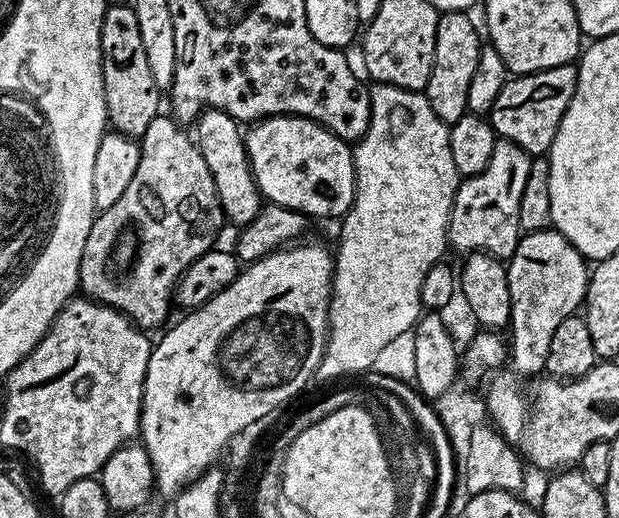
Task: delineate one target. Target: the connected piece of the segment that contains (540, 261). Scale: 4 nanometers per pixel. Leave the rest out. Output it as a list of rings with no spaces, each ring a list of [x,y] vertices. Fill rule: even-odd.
[[[555,228],[540,229],[536,233],[524,233],[518,247],[507,258],[508,286],[510,287],[510,319],[506,333],[506,345],[510,350],[511,372],[521,378],[535,378],[545,372],[546,355],[554,330],[562,324],[562,319],[573,316],[583,306],[588,293],[590,265],[586,258],[570,244]]]

